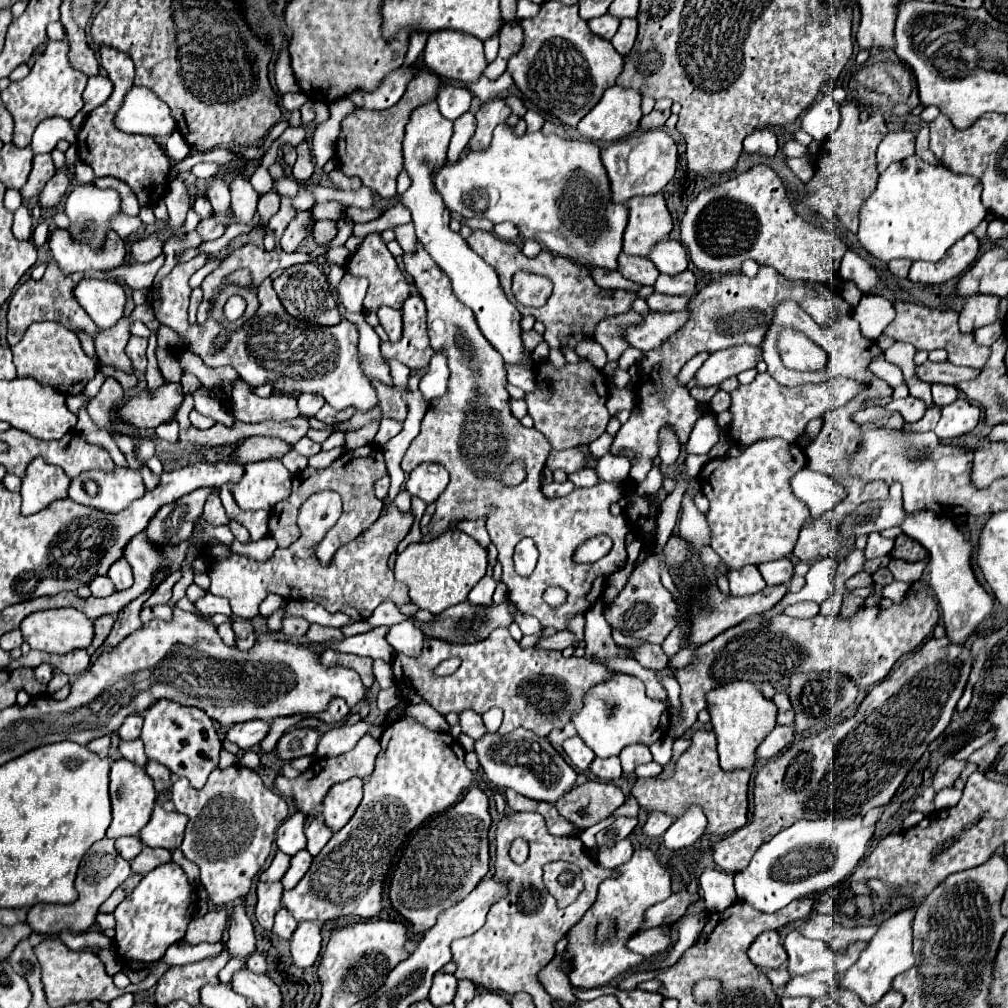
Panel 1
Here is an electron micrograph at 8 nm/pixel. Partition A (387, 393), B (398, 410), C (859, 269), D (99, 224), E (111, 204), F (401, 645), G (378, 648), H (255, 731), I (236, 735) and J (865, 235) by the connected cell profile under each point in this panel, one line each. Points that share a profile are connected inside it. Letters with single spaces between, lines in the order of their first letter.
A B
C
D E
F
G
H I
J

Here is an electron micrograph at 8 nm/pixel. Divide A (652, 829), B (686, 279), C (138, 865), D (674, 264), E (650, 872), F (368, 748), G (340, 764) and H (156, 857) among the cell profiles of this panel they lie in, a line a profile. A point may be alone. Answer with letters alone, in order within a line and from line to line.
A
B
C H
D
E
F G

